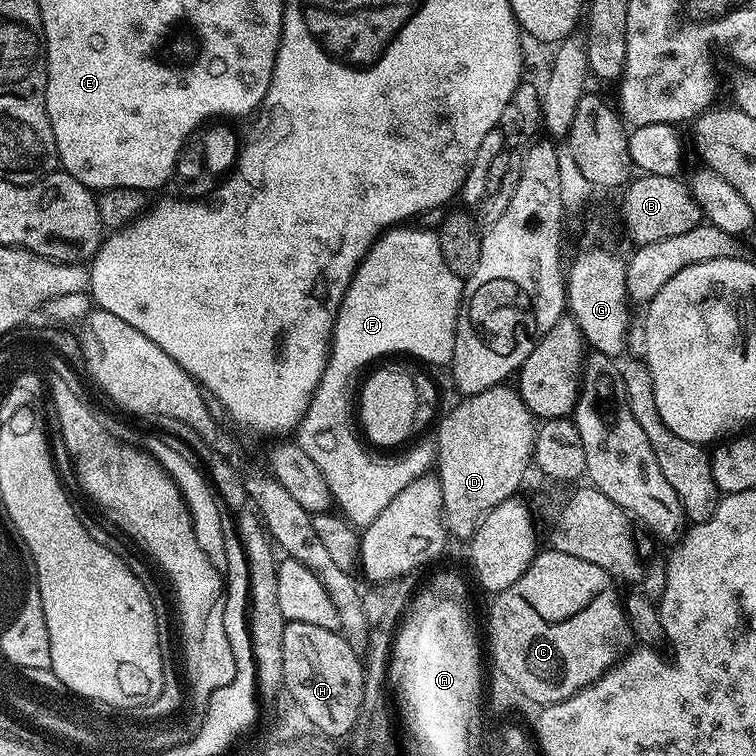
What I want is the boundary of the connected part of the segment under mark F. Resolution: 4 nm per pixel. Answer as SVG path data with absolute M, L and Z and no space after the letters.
M393 226L380 233L356 267L352 281L348 283L348 289L340 299L340 308L336 311L332 342L328 349L328 364L322 370L322 378L298 425L298 443L302 450L306 450L306 454L310 454L314 466L322 470L322 478L326 478L326 486L330 488L335 507L353 526L367 526L374 522L374 518L378 518L378 514L382 514L382 510L390 506L394 494L406 490L410 482L425 475L436 462L436 442L432 438L414 445L401 460L371 460L367 452L369 449L362 443L354 427L352 379L355 378L356 371L363 364L370 363L375 356L384 356L387 352L409 352L417 361L423 362L426 332L430 328L430 300L442 300L442 272L446 266L446 258L442 258L440 237L435 231L408 227L412 226Z

